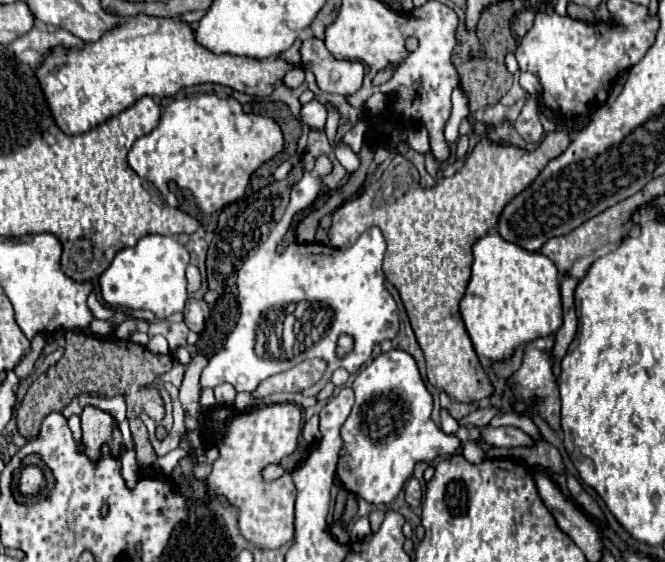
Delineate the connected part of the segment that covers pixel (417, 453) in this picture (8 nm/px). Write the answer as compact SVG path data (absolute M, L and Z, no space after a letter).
M405 350L383 352L377 358L373 358L373 362L363 366L353 380L353 392L353 410L341 428L343 446L339 452L337 478L341 486L357 498L363 498L369 504L393 502L405 486L405 482L411 478L417 462L433 462L435 458L451 456L459 450L461 442L455 436L447 436L445 432L441 432L441 428L437 428L437 424L431 420L433 398L421 380L417 362Z

